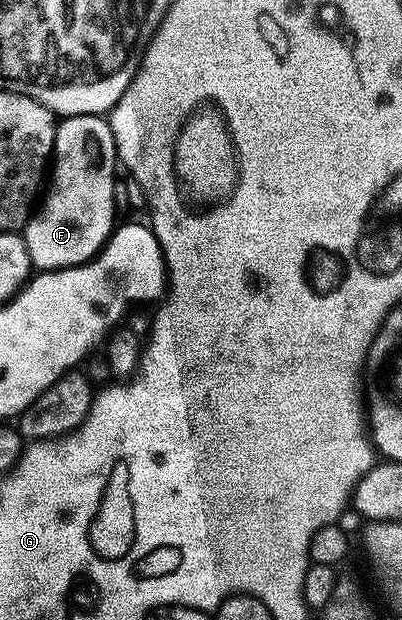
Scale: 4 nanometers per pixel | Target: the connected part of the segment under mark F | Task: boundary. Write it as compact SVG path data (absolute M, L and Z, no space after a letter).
M68 115L58 120L49 186L21 232L36 272L59 271L63 267L75 269L91 262L103 250L117 223L113 201L113 187L117 180L115 167L115 142L106 118Z

